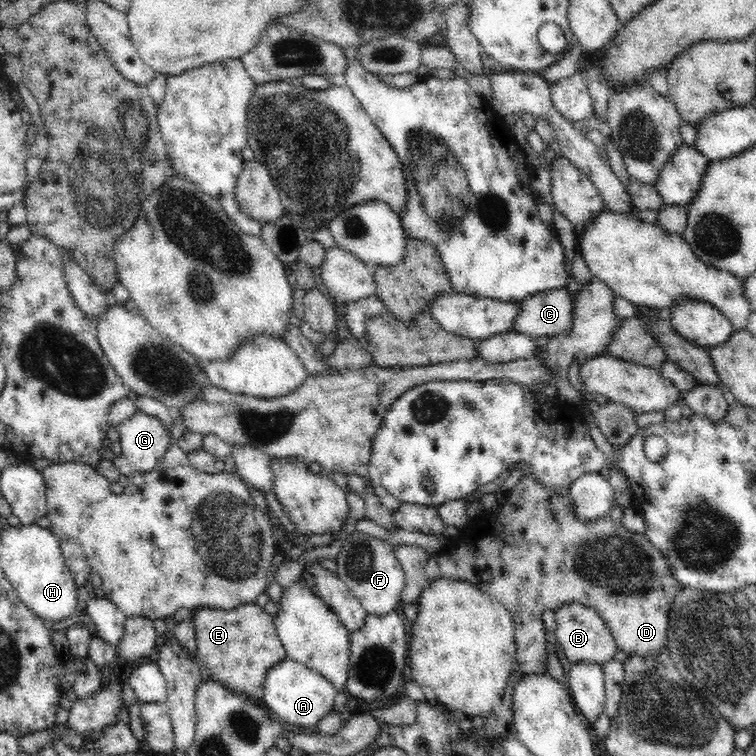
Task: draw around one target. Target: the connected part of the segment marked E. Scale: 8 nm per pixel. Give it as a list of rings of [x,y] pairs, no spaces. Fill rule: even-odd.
[[[254,602],[241,604],[234,610],[193,609],[192,622],[196,633],[195,652],[207,678],[222,684],[230,692],[245,695],[261,704],[264,677],[286,657],[272,616]]]

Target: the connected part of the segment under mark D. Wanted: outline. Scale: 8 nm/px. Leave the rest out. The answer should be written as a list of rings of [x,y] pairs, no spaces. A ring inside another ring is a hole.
[[[524,474],[510,491],[506,502],[499,506],[496,515],[484,515],[472,521],[478,536],[472,536],[474,546],[462,556],[454,554],[454,566],[458,568],[438,568],[442,566],[444,556],[432,554],[427,560],[424,572],[428,582],[434,579],[456,579],[472,583],[480,591],[503,604],[511,613],[515,624],[516,660],[519,670],[526,675],[547,674],[546,637],[542,612],[563,607],[567,604],[580,603],[600,613],[609,631],[614,637],[617,648],[628,656],[650,656],[659,653],[668,642],[668,610],[683,586],[672,576],[663,553],[652,546],[644,534],[630,532],[620,521],[612,520],[609,515],[598,520],[580,520],[575,515],[575,502],[572,501],[570,488],[548,488],[542,480]],[[500,558],[502,572],[490,572],[490,564],[496,564]]]

